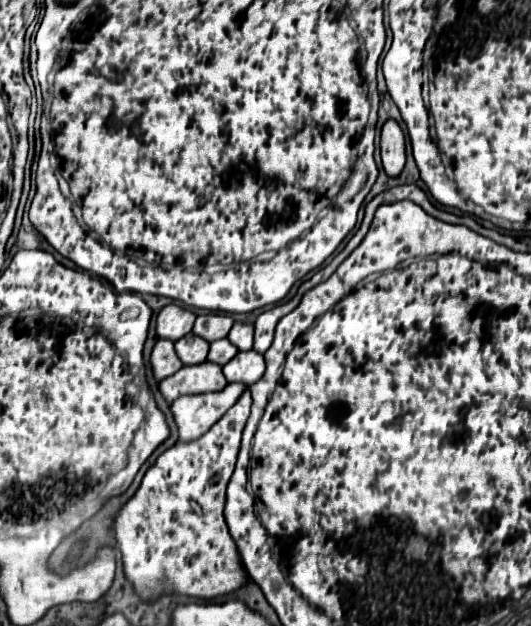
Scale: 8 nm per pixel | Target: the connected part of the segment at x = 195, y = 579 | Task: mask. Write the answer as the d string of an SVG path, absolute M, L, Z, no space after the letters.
M244 390L238 402L202 438L176 442L160 454L144 474L136 494L116 512L112 528L122 552L124 576L142 602L172 594L210 600L248 584L250 578L224 522L224 502L250 404L250 390Z

